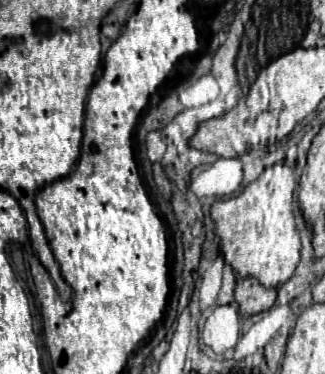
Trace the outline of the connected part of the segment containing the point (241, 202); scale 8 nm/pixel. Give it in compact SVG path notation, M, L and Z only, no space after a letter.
M275 164L275 166L271 166L271 168L267 168L263 174L261 174L261 178L259 180L255 180L255 182L251 182L239 196L235 196L235 198L229 198L229 200L219 200L219 202L215 202L213 206L211 206L211 218L213 218L213 224L215 224L215 234L219 236L219 242L221 242L221 254L223 254L223 258L225 258L225 262L233 268L233 272L237 274L237 276L241 276L241 278L257 278L265 288L279 288L281 284L285 284L291 276L293 276L293 272L295 272L295 268L297 268L297 264L299 264L299 258L301 258L301 240L299 240L299 232L297 232L297 226L295 226L295 218L293 218L293 190L295 190L295 178L293 178L293 171L295 174L295 166L294 169L291 170L287 164Z

